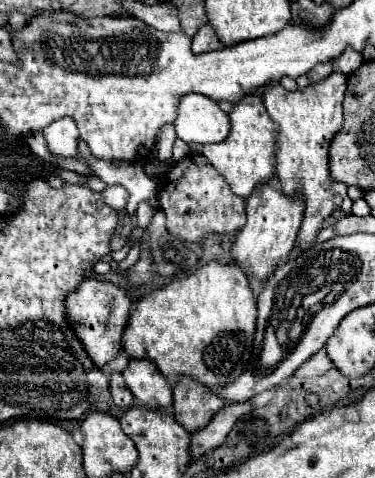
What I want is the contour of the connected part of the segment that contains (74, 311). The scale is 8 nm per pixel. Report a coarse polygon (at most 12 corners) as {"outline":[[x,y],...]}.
{"outline":[[83,280],[65,296],[75,330],[97,368],[121,352],[131,310],[127,290]]}

